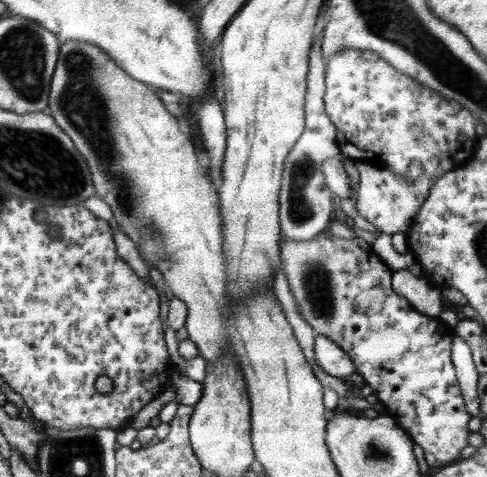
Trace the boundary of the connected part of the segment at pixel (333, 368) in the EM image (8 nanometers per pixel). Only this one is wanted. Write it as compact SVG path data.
M315 334L315 359L328 375L343 378L356 374L352 357L324 335Z

